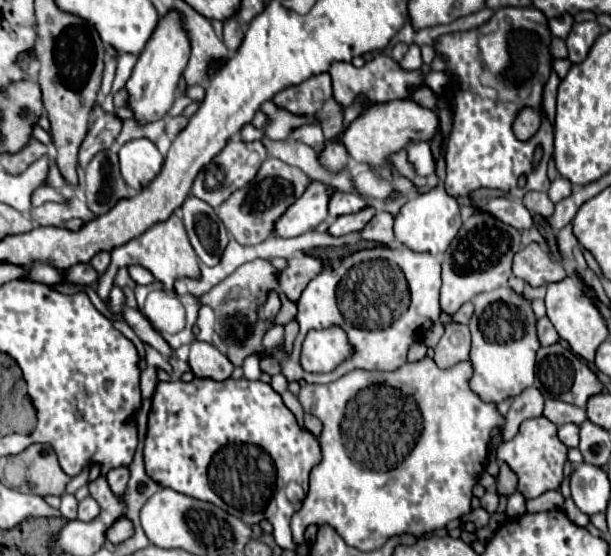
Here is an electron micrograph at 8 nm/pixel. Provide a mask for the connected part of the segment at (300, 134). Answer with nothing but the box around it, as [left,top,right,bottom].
[290,123,324,151]

